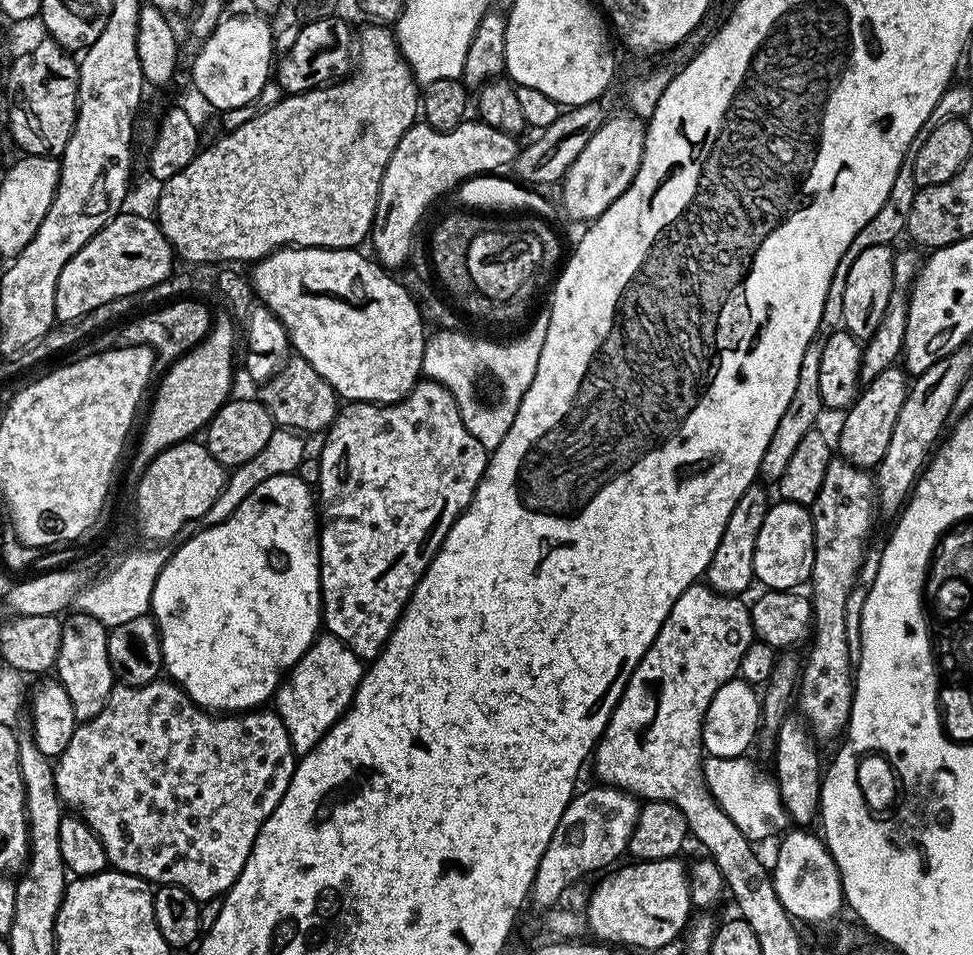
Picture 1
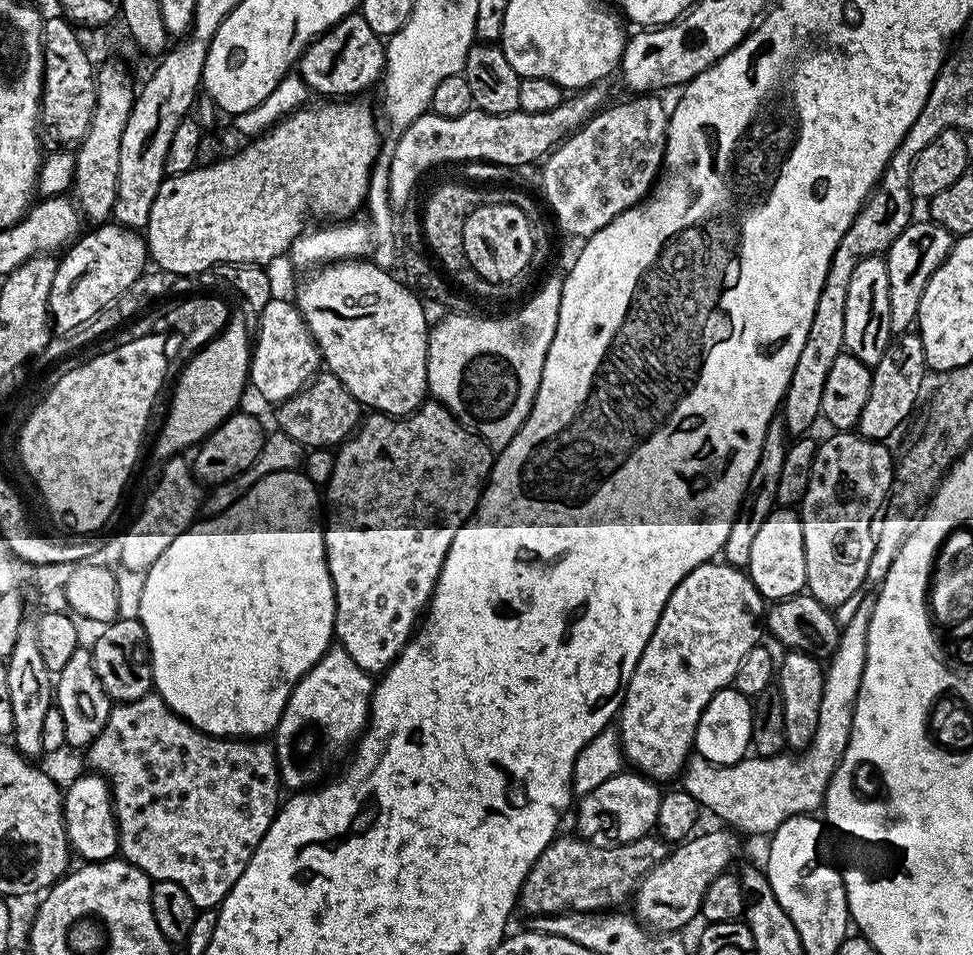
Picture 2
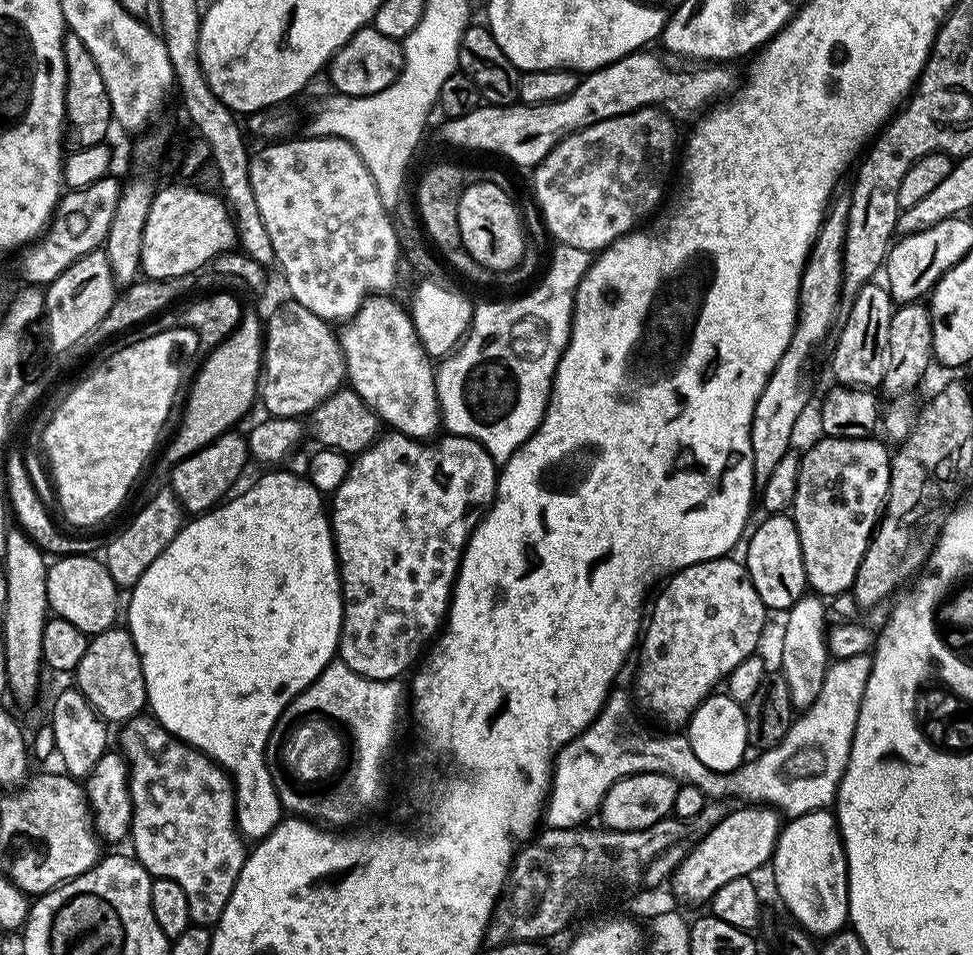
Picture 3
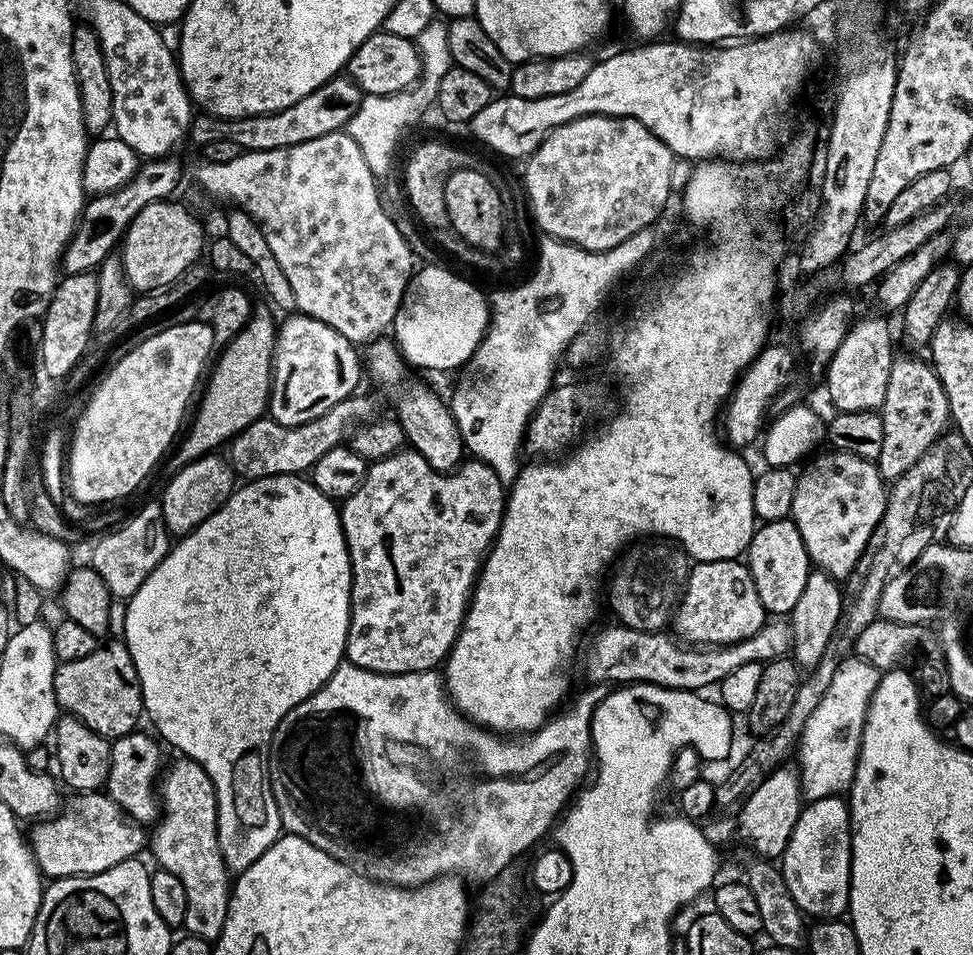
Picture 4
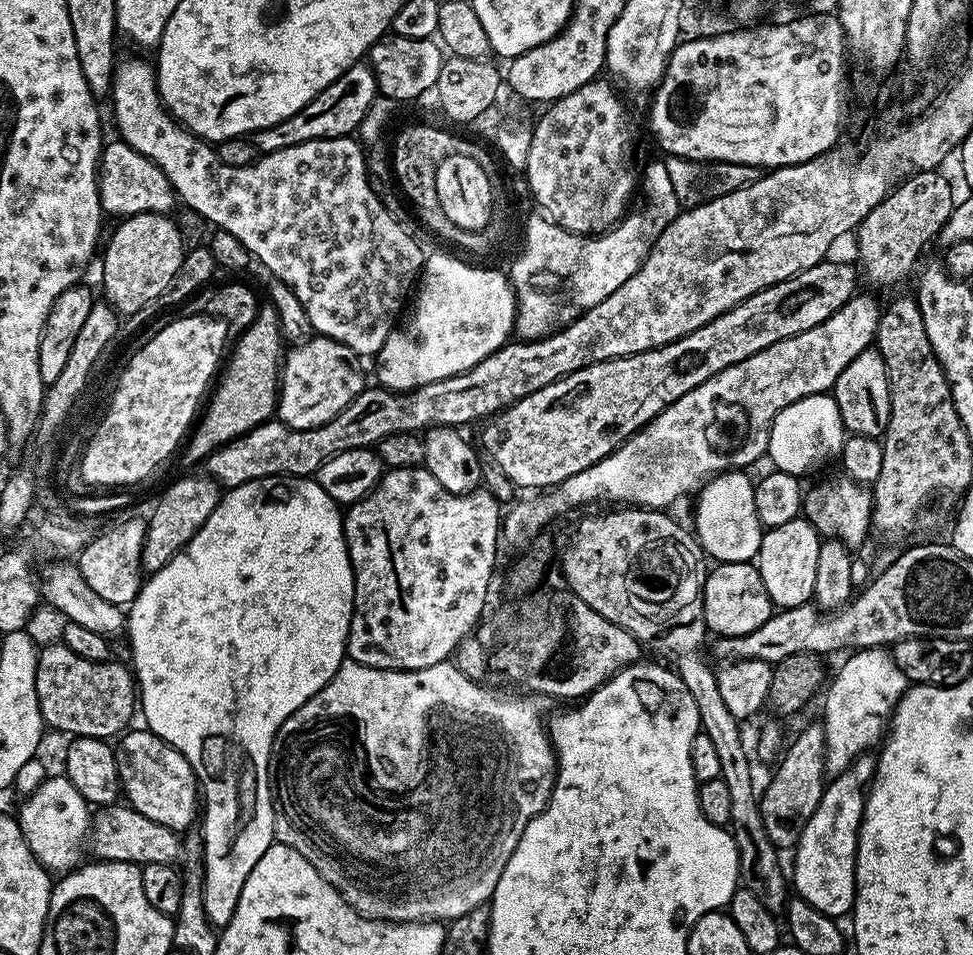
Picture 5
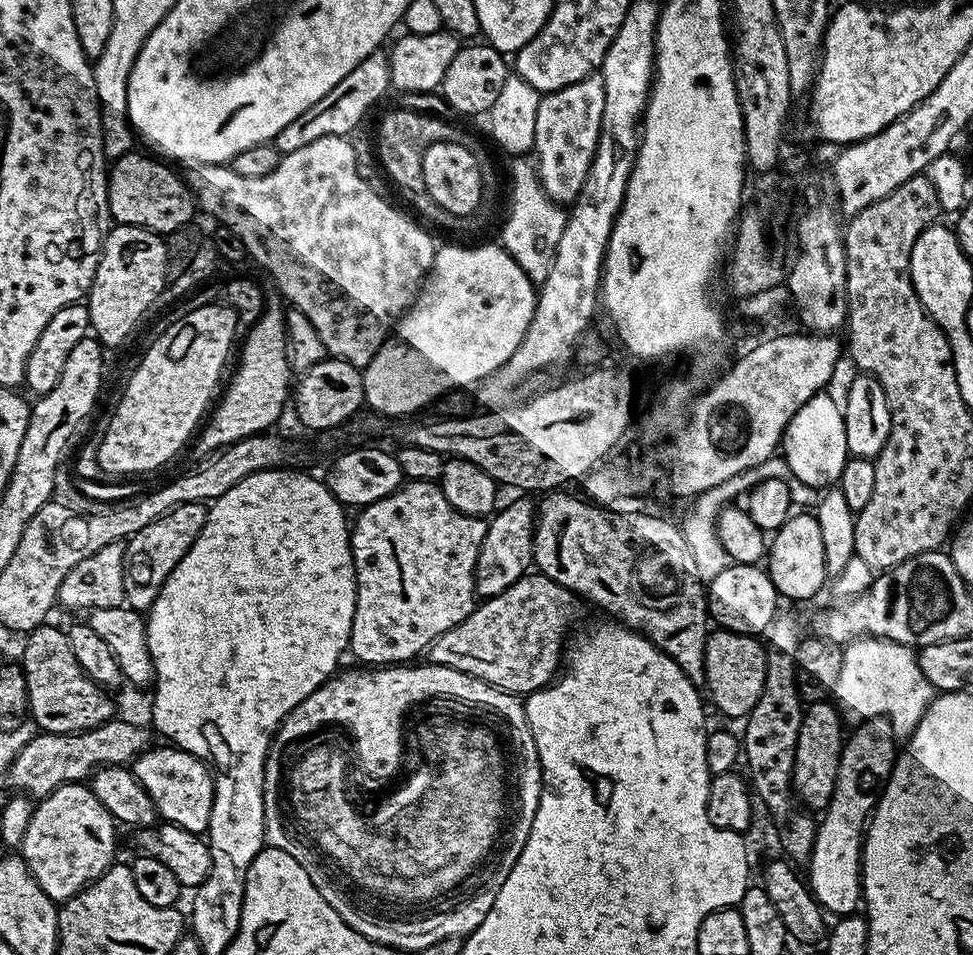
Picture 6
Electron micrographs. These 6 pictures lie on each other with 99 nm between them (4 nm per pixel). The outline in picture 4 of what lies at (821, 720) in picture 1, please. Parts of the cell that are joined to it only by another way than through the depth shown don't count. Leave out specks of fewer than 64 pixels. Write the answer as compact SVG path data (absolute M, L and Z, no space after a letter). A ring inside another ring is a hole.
M827 451L821 456L813 455L812 464L805 463L805 468L799 469L790 519L798 526L798 534L802 534L809 561L819 571L843 582L858 558L862 558L866 542L870 542L870 534L888 504L888 492L886 481L873 461L849 452Z

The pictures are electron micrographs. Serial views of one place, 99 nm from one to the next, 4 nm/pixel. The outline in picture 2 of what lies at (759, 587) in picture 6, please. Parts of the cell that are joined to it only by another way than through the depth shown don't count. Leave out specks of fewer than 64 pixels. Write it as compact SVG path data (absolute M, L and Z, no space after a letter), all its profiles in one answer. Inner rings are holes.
M709 562L690 570L690 574L686 574L686 578L682 578L682 582L678 582L674 594L670 594L670 602L666 602L666 606L662 610L662 618L658 618L658 622L654 626L654 634L650 634L650 642L646 642L646 650L642 650L642 658L638 658L638 666L634 666L634 674L630 678L628 687L624 690L624 702L618 713L620 751L623 753L623 759L635 771L657 782L665 782L664 780L670 779L671 776L679 777L683 773L684 766L696 743L696 731L698 722L702 718L702 710L706 710L710 698L719 688L727 688L735 681L738 665L742 663L742 658L746 658L746 654L750 654L750 650L761 643L760 632L762 636L762 621L765 616L766 601L754 586L747 571L723 562Z

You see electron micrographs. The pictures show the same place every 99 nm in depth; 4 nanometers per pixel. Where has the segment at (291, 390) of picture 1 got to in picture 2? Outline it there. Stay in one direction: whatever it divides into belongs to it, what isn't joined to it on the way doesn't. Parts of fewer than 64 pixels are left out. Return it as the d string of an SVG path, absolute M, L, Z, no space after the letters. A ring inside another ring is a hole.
M321 370L305 384L303 390L275 405L275 427L285 432L304 450L314 448L335 449L344 443L360 426L362 405L342 386L340 379L332 372Z

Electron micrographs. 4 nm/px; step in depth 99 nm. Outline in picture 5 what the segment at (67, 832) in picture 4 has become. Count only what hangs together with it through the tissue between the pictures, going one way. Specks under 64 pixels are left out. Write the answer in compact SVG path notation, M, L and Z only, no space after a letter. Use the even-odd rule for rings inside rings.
M117 802L99 809L90 820L90 848L96 860L113 860L146 865L154 862L176 864L182 856L181 837L172 828L162 826L162 822L150 822L146 814L138 814L124 802Z

